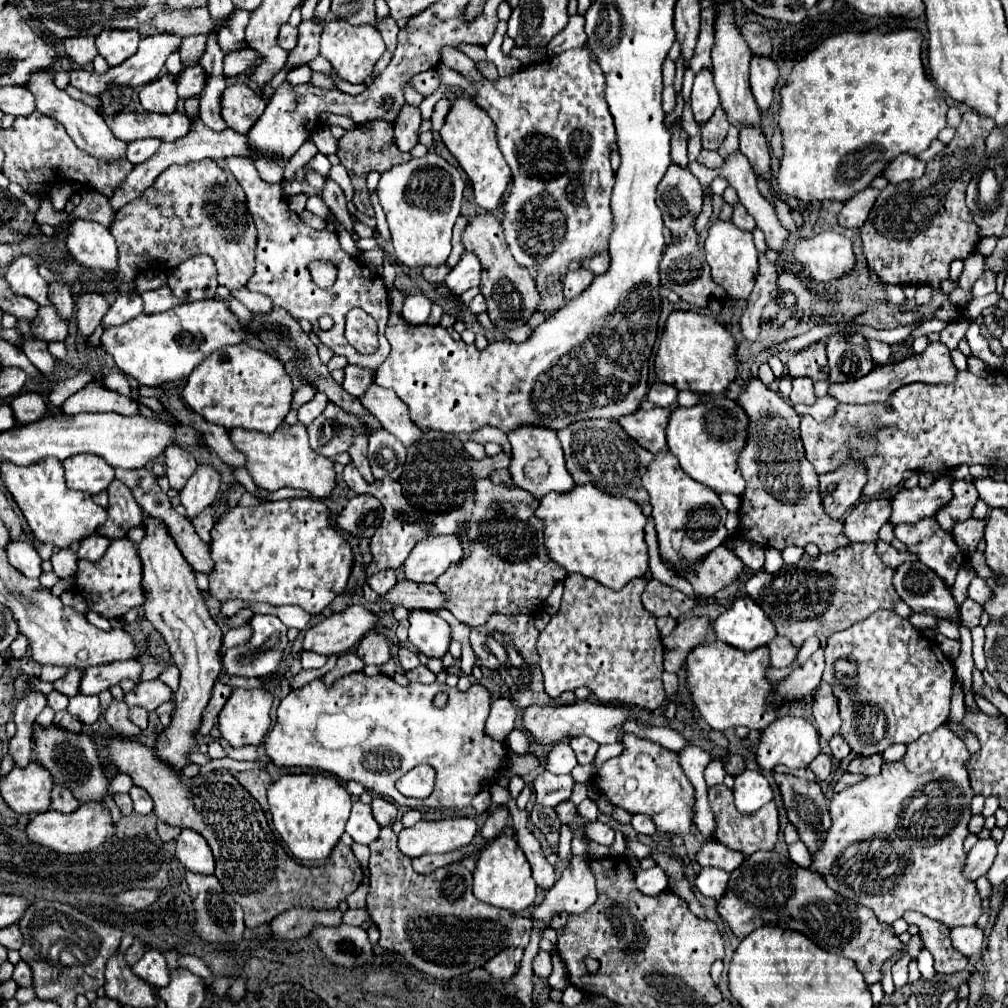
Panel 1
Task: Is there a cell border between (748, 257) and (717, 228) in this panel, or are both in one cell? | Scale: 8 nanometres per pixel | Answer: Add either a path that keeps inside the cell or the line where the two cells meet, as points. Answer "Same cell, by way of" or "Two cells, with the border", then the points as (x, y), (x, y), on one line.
Same cell, by way of (738, 246)

